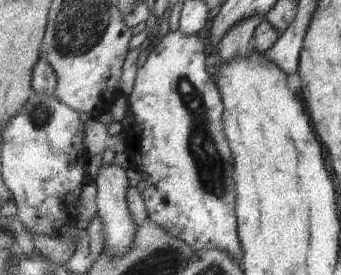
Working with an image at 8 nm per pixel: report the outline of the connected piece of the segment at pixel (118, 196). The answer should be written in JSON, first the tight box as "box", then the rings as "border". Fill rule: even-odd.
{"box":[94,164,138,258],"border":[[[102,164],[94,182],[97,187],[96,213],[102,218],[105,231],[104,239],[107,249],[104,252],[110,252],[119,258],[121,255],[126,255],[134,246],[135,235],[138,231],[127,200],[128,175],[126,175],[126,170],[118,164]]]}

